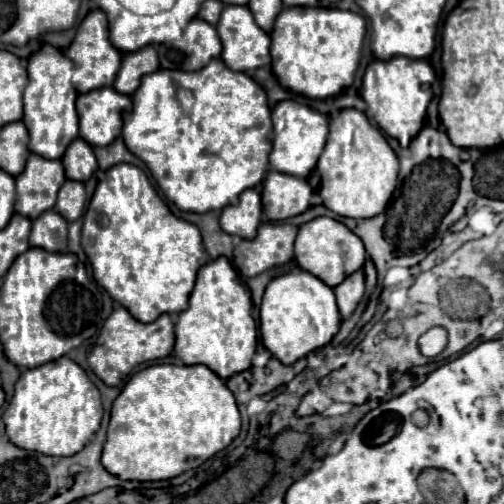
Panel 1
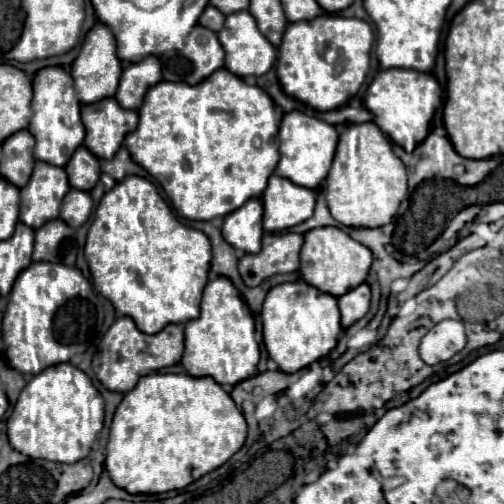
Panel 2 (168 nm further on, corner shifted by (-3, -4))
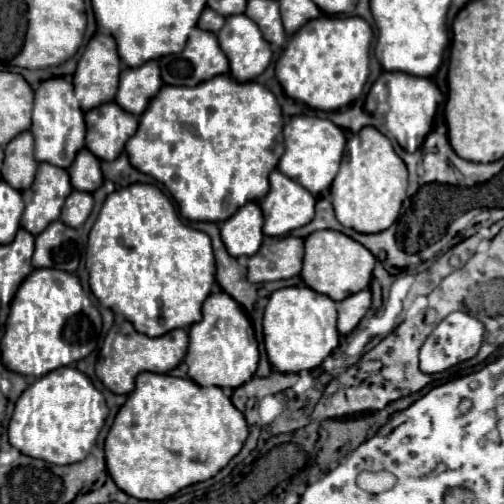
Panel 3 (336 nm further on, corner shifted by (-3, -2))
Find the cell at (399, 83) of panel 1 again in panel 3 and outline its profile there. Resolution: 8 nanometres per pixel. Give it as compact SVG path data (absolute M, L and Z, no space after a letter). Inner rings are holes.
M384 71L372 85L364 107L400 143L404 151L414 153L424 143L424 137L432 127L432 119L436 115L440 101L442 101L442 93L430 79L414 77L398 71L394 73Z

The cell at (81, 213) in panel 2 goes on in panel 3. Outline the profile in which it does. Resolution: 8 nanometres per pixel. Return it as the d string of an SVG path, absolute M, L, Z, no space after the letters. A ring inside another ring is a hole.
M72 191L68 195L68 199L64 201L64 209L60 215L60 221L64 221L66 225L72 225L74 229L82 227L84 221L88 219L92 211L92 195L90 193L80 193L80 191Z

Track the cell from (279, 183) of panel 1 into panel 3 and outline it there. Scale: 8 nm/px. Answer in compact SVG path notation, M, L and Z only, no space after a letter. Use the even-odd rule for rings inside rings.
M278 169L269 175L268 195L260 201L264 235L282 237L306 225L315 216L316 197Z

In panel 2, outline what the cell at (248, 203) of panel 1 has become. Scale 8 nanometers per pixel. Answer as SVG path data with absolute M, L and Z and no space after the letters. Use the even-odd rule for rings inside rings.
M250 199L240 209L232 211L224 217L222 235L224 239L246 253L260 251L260 239L262 239L262 203L260 199Z

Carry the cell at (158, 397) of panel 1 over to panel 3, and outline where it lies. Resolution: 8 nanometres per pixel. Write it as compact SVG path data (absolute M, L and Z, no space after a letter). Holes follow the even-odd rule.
M140 373L136 389L128 395L106 437L106 469L124 493L162 501L192 483L214 477L242 449L246 437L244 415L220 387L200 387L172 375Z

